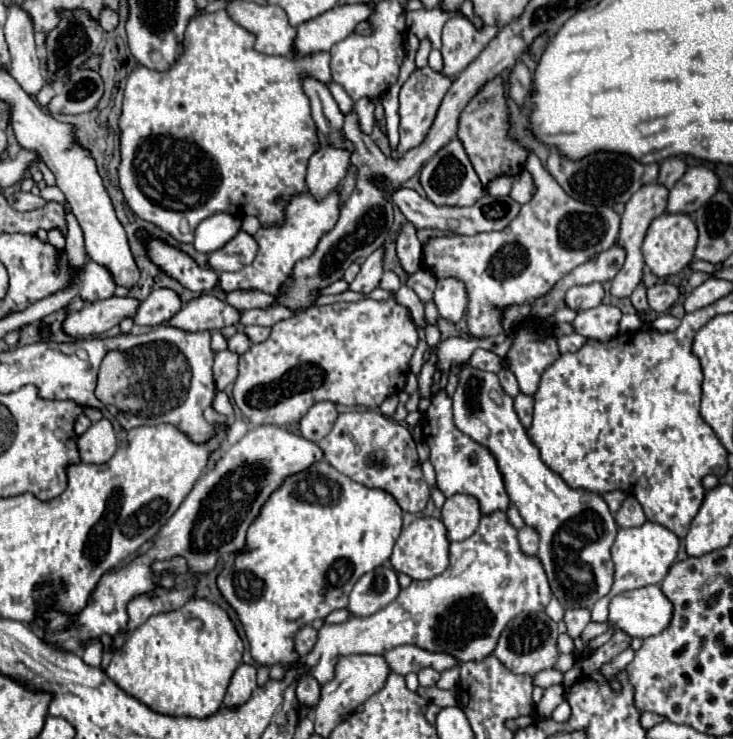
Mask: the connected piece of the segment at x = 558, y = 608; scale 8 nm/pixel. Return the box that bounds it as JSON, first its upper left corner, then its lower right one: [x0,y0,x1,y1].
[546,596,564,622]

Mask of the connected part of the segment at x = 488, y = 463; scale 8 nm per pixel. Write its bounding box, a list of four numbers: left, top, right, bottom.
[422,392,510,514]

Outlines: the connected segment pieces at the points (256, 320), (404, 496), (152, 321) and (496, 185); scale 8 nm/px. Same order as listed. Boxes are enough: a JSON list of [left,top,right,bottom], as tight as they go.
[[240,306,292,326],[318,410,430,514],[134,288,182,328],[488,176,508,196]]

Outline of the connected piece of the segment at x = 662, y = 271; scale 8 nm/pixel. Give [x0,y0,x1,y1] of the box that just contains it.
[642,214,698,278]

